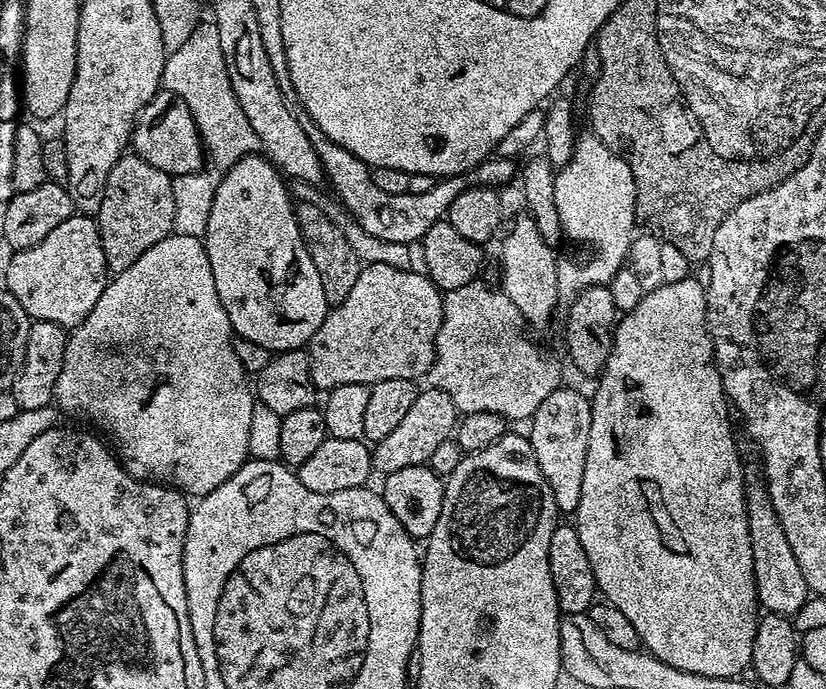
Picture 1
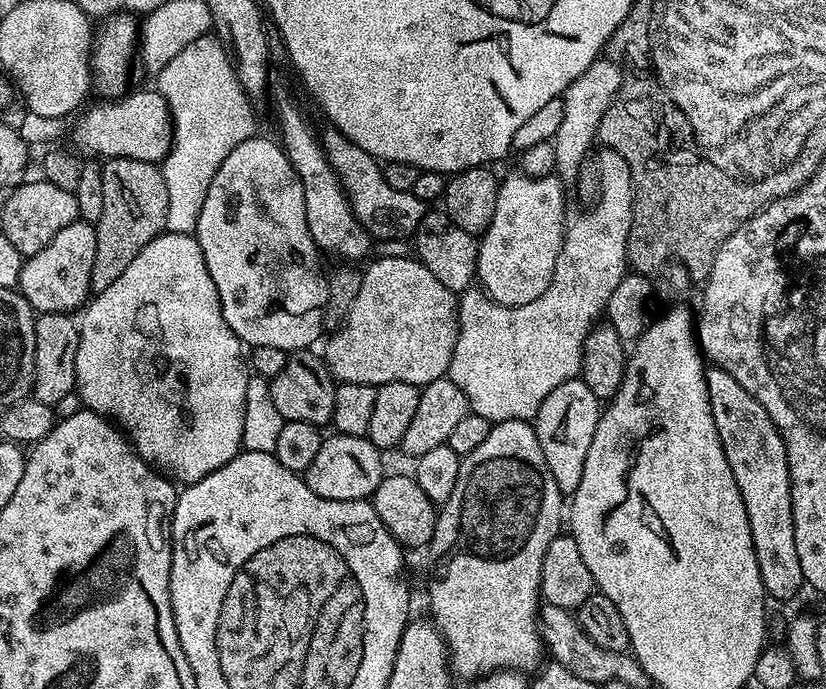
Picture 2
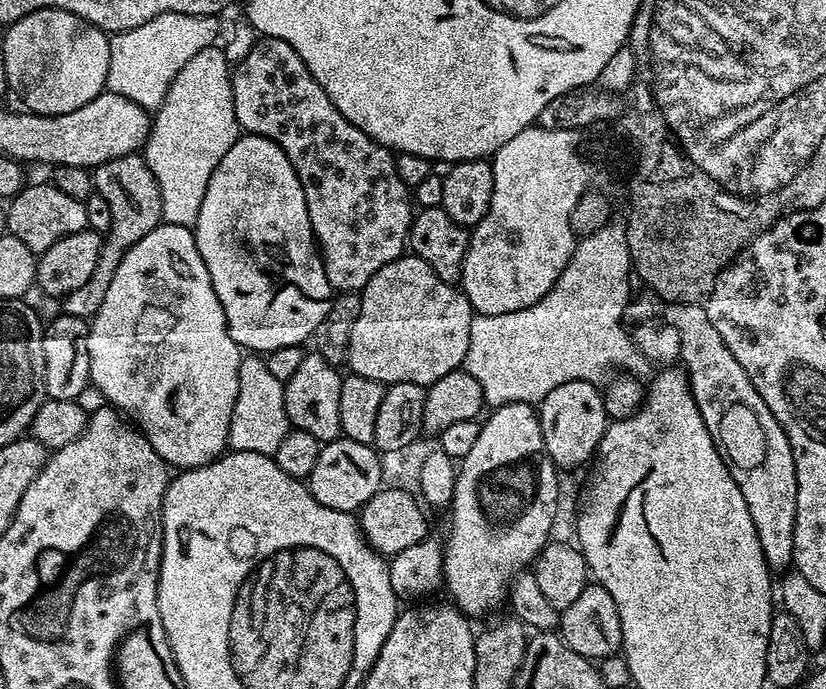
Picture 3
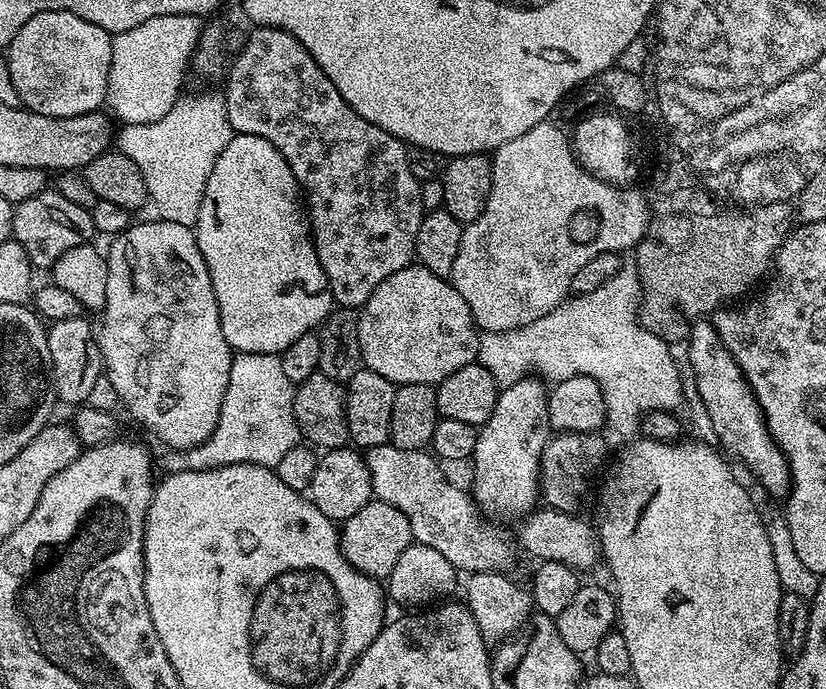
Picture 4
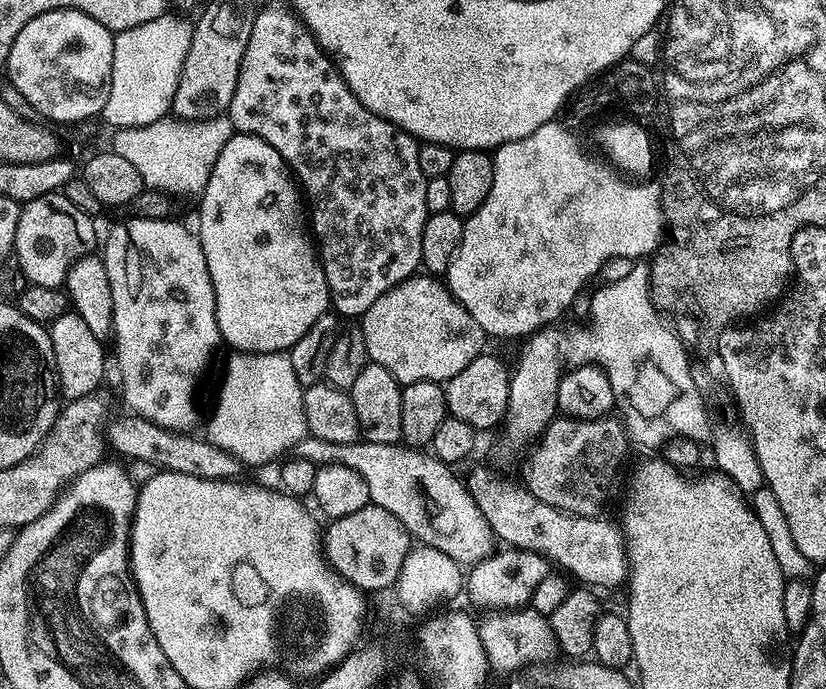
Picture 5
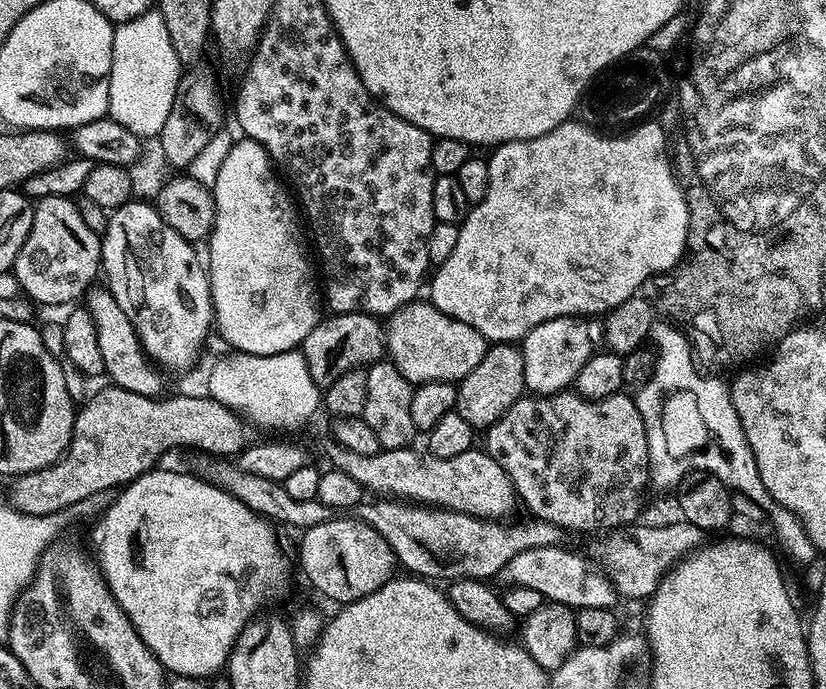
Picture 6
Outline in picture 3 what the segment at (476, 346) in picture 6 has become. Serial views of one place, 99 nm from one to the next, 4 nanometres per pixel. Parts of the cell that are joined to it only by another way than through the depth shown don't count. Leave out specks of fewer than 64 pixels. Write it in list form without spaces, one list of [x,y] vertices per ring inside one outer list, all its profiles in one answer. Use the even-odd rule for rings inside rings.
[[[405,254],[399,256],[394,262],[382,266],[382,270],[378,270],[378,274],[374,274],[374,278],[370,278],[370,282],[366,282],[366,286],[359,293],[359,298],[358,322],[354,322],[354,330],[350,330],[350,346],[348,347],[348,358],[346,361],[347,371],[351,375],[370,378],[374,382],[385,386],[401,384],[402,382],[427,386],[438,382],[438,378],[446,378],[446,374],[457,371],[463,365],[470,346],[470,322],[474,315],[472,307],[459,287],[442,282],[442,278],[438,278],[438,274],[434,274],[434,270],[430,270],[430,266],[426,266],[426,262],[422,262],[422,258]]]

